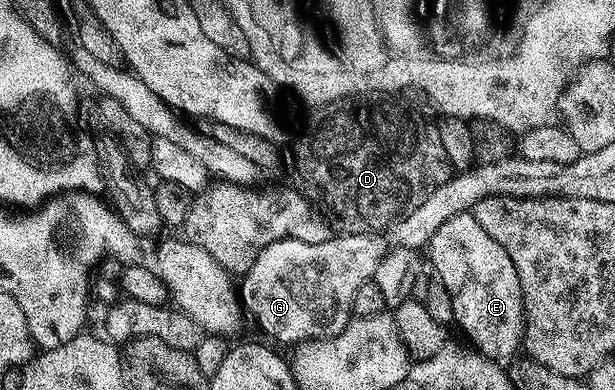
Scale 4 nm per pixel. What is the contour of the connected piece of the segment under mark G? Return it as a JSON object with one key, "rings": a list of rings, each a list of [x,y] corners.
{"rings":[[[345,233],[343,235],[333,235],[329,241],[323,241],[322,243],[302,243],[298,239],[290,239],[289,237],[285,240],[279,240],[278,243],[272,243],[259,253],[258,259],[255,260],[241,278],[241,306],[245,312],[247,310],[254,317],[259,327],[270,337],[268,339],[273,342],[278,341],[288,344],[289,347],[295,347],[303,341],[325,341],[328,337],[337,337],[353,318],[352,304],[354,303],[354,295],[358,292],[358,287],[362,287],[362,283],[375,278],[378,271],[378,263],[382,263],[384,257],[389,253],[390,245],[384,242],[384,239],[383,236],[375,233]]]}

